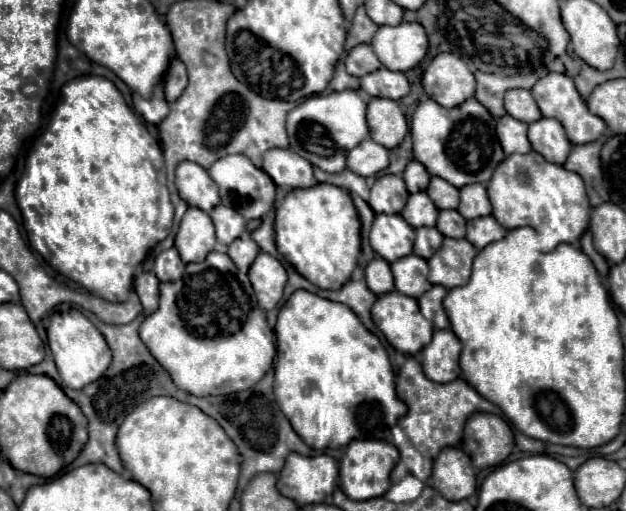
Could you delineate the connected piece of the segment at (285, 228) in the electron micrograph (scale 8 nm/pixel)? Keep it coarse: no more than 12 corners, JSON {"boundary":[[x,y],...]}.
{"boundary":[[289,191],[277,251],[317,287],[343,287],[361,251],[351,195]]}

